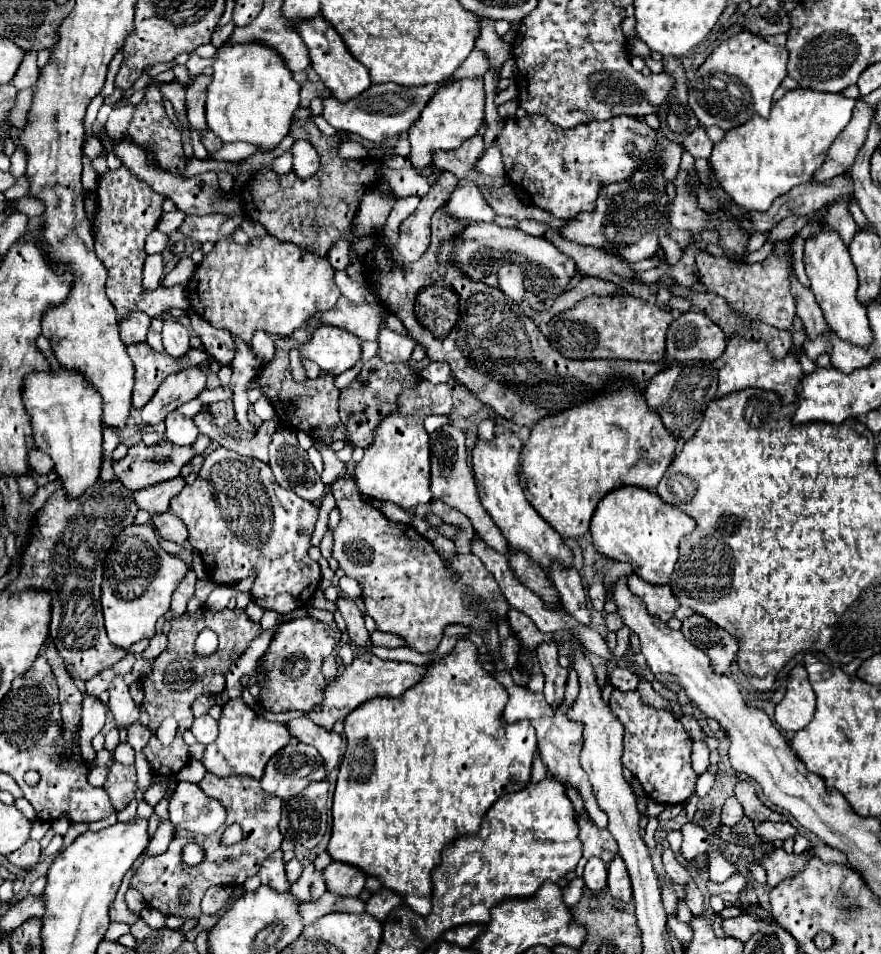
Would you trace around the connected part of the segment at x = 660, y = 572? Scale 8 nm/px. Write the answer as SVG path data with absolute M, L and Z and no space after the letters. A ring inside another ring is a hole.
M626 487L602 499L602 505L598 505L592 517L590 533L598 555L628 563L632 571L648 583L666 585L678 561L678 543L684 535L692 533L694 527L692 517L672 509L672 505L666 505L656 493Z

